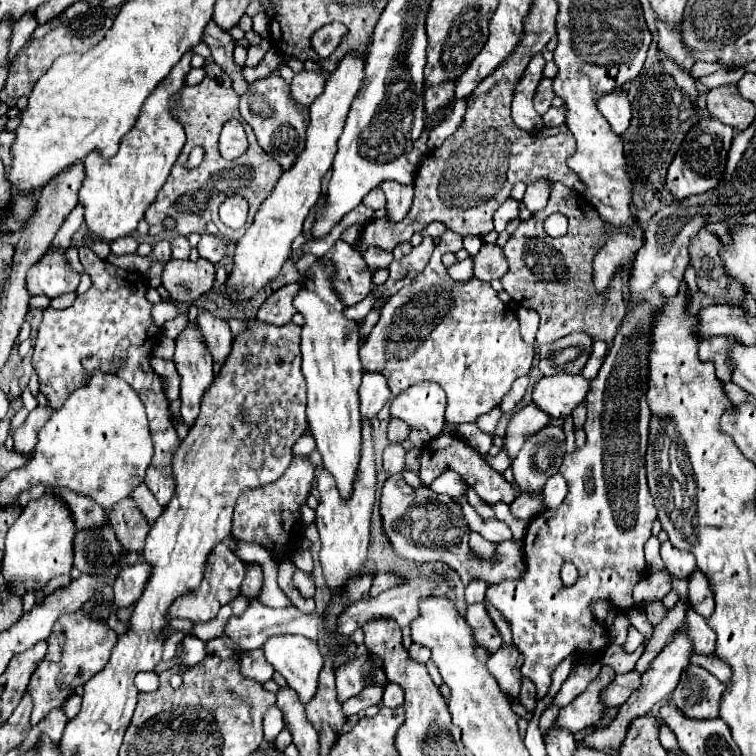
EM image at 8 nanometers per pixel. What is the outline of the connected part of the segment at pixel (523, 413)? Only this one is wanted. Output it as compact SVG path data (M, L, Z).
M528 404L520 408L516 414L512 414L506 434L504 434L504 450L508 452L508 456L516 458L518 450L524 444L524 438L540 430L546 422L548 422L548 416L542 410L538 410L534 404Z

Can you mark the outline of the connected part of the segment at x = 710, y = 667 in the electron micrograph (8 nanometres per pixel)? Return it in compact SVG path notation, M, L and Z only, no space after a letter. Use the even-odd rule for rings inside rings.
M692 654L692 664L704 666L708 672L712 672L720 682L730 684L732 680L732 668L730 664L726 664L724 660L716 660L716 658L708 658L708 656L700 656L700 654Z

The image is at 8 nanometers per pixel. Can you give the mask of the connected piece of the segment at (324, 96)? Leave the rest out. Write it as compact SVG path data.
M350 52L346 54L336 70L326 80L324 92L310 104L310 124L306 130L306 146L298 154L296 162L282 172L276 182L272 194L258 208L252 226L246 230L242 240L236 242L234 252L234 268L228 276L228 288L234 288L236 298L246 300L252 298L260 288L276 278L282 264L288 260L292 252L294 238L302 232L302 222L308 216L310 208L318 202L320 196L320 180L332 168L336 156L336 142L344 128L344 118L350 110L352 98L356 96L362 80L364 80L364 60L366 54Z

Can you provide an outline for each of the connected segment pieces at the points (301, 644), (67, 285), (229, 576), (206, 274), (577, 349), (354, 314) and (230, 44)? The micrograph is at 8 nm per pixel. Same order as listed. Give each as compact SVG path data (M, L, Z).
M292 634L272 636L264 644L264 652L266 652L266 660L274 666L276 672L280 672L286 678L288 686L292 690L296 690L300 702L306 706L318 692L318 678L320 678L320 670L324 666L324 660L322 660L322 654L318 650L318 644L308 640L308 638L304 638L304 636L292 636Z
M48 250L26 276L26 288L30 296L56 298L66 292L76 290L80 284L80 274L72 270L66 262L64 252Z
M224 542L216 544L216 548L210 552L208 562L204 566L202 584L194 594L186 594L184 598L176 600L176 606L172 606L172 618L190 618L196 624L212 620L224 604L240 596L242 580L244 580L244 562L240 562Z
M200 258L196 262L190 262L190 260L170 260L166 266L164 266L164 272L162 272L162 286L168 290L168 294L172 296L172 300L176 302L194 302L198 300L204 292L208 292L214 284L214 274L216 274L216 268L212 262Z
M570 334L554 344L540 346L540 372L544 376L554 376L554 374L578 374L592 350L592 338L588 334Z
M370 291L362 302L359 302L354 306L346 306L343 312L344 316L351 320L363 320L373 308L374 298L376 298L376 294Z
M210 20L204 28L204 34L202 34L202 42L212 50L212 60L228 72L228 76L232 78L232 88L238 92L238 94L244 94L248 82L242 78L240 74L240 66L234 64L232 60L232 50L234 50L234 40L228 36L228 32L220 30L214 20Z

